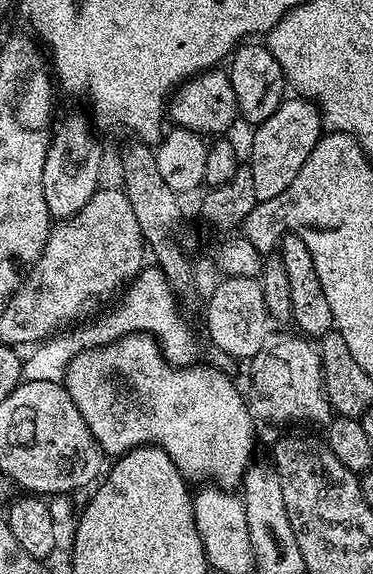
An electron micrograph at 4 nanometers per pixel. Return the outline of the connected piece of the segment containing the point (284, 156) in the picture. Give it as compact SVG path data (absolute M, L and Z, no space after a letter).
M284 98L281 106L265 118L254 129L255 137L251 140L251 161L249 167L253 174L253 186L256 197L260 201L274 201L301 174L301 166L305 166L305 158L317 146L319 137L324 135L325 125L323 113L319 111L314 100L306 98Z

